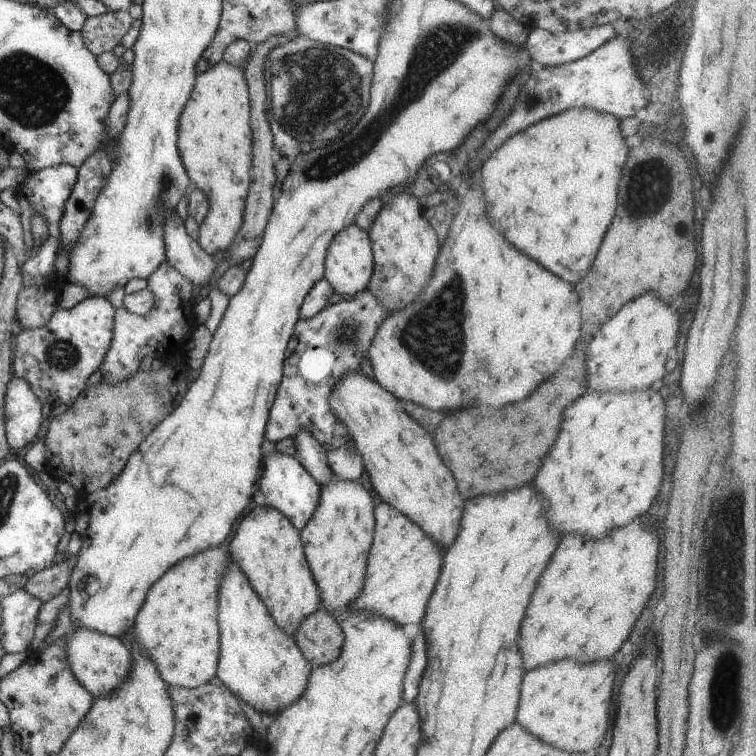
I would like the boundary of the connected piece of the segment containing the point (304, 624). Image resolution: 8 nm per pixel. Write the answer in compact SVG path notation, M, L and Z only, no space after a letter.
M319 608L303 618L296 628L293 634L295 644L312 668L338 657L343 640L338 623L335 616Z

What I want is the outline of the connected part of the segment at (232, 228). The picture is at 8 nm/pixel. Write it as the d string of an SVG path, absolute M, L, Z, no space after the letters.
M225 61L208 65L206 70L197 74L194 85L178 116L177 148L187 176L206 194L208 211L198 225L196 241L207 254L225 250L233 240L236 230L241 226L246 192L250 183L249 167L252 157L252 130L249 122L250 102L248 88L242 68Z

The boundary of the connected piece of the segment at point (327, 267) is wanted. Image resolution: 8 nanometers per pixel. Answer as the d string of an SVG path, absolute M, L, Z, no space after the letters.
M353 222L333 235L324 258L324 277L334 292L345 298L360 293L372 276L372 266L372 248L366 230Z

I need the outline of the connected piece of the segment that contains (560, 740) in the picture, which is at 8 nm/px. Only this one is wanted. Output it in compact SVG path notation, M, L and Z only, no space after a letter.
M561 659L537 666L523 674L520 682L519 708L517 708L517 722L529 734L539 741L559 750L567 752L587 752L595 750L603 740L609 722L609 702L611 702L611 686L613 686L614 667L609 659L599 662L578 663L573 659Z

